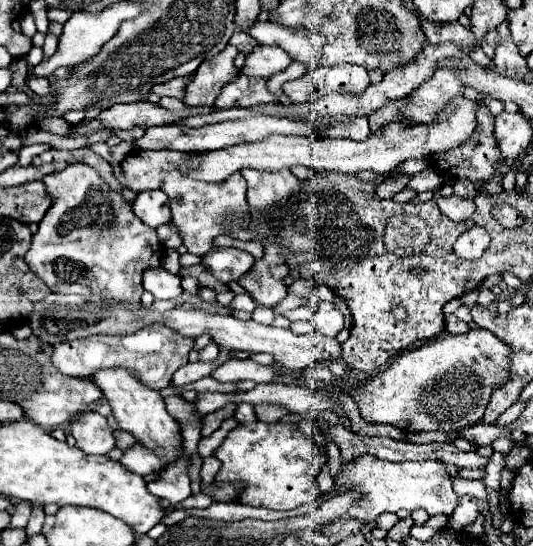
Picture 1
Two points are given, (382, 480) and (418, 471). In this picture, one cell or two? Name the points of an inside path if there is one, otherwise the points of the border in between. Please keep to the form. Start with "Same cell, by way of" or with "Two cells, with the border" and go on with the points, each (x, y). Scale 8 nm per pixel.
Same cell, by way of (404, 475)

